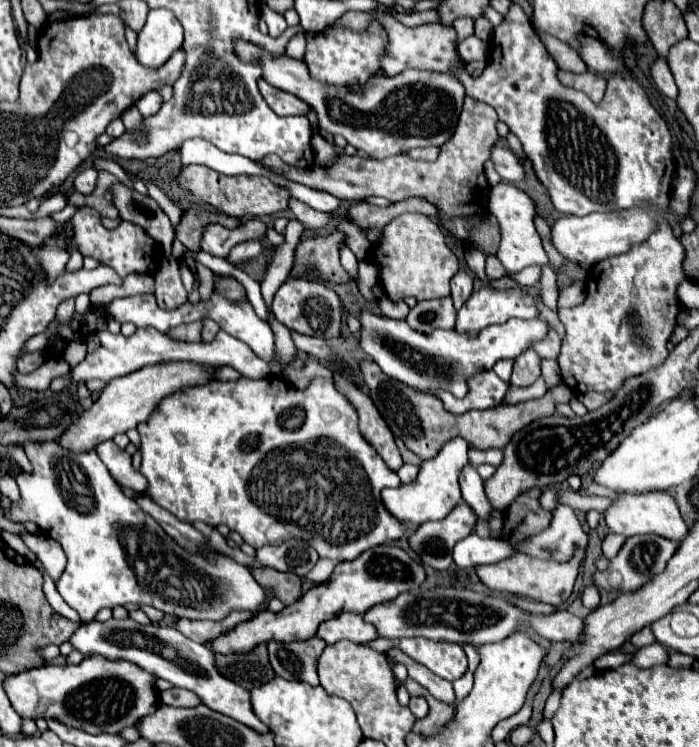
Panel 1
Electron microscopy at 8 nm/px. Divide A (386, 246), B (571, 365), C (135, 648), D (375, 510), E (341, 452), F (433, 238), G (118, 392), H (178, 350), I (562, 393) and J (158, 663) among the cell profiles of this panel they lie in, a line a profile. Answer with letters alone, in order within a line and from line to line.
A F
B
C J
D E
G
H
I

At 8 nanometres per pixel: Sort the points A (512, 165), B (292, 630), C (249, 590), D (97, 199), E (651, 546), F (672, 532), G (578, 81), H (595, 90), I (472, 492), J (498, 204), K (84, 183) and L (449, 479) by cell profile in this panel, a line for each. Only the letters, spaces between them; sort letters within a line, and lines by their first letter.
A
B
C
D
E
F
G H
I
J
K
L

